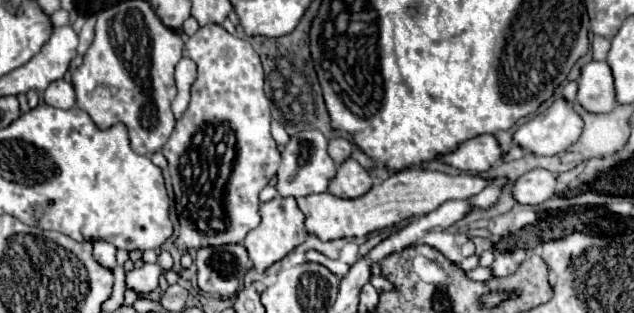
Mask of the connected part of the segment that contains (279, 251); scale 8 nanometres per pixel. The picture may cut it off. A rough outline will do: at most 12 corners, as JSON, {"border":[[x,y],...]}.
{"border":[[294,198],[260,206],[244,248],[256,272],[306,240]]}

